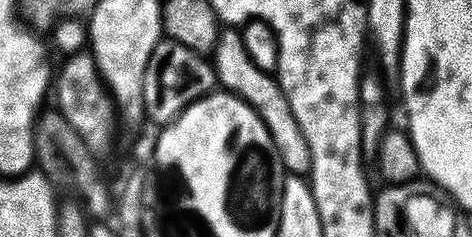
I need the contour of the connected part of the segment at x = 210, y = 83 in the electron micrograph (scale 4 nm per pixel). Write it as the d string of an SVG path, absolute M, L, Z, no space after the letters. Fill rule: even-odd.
M164 37L154 49L144 78L144 113L147 122L167 125L192 103L213 94L217 86L216 68L205 56L186 49L178 41Z

